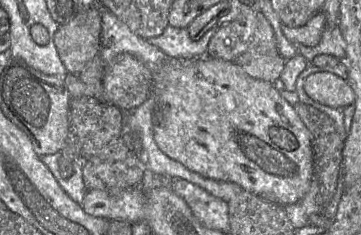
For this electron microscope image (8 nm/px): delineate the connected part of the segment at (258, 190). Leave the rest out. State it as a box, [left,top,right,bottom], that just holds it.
[152,56,314,206]

